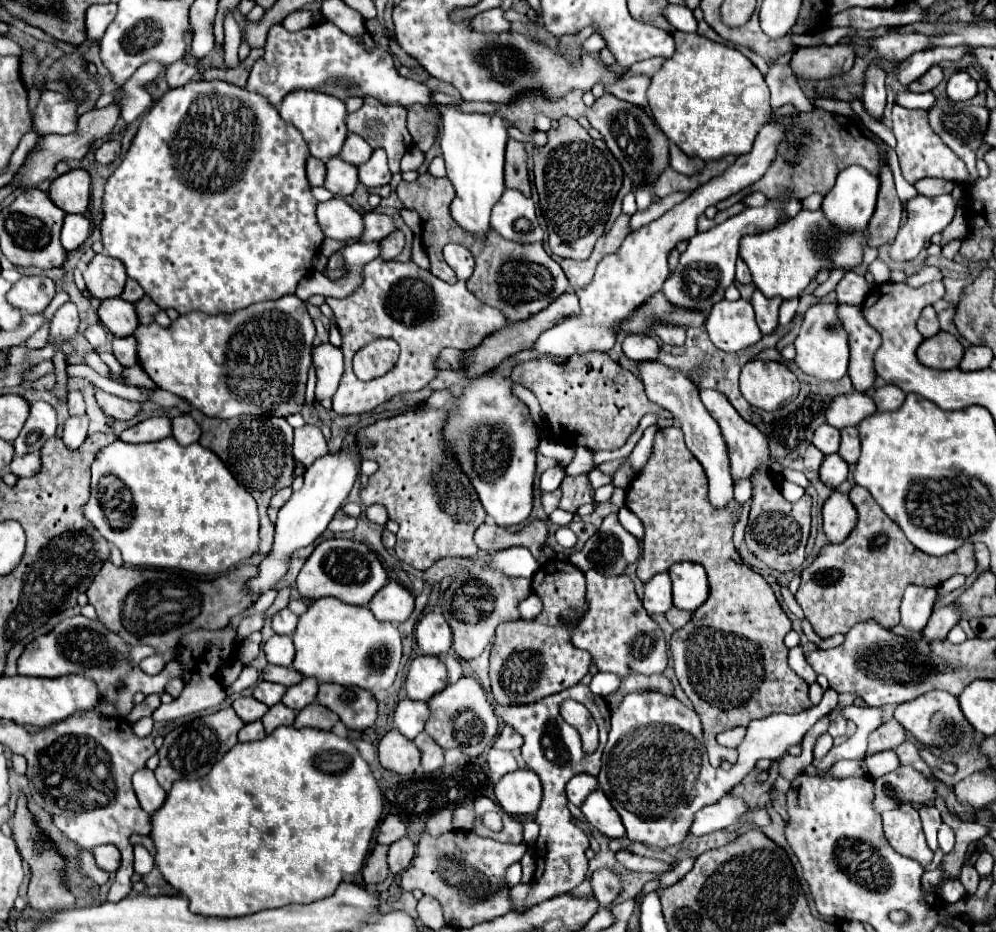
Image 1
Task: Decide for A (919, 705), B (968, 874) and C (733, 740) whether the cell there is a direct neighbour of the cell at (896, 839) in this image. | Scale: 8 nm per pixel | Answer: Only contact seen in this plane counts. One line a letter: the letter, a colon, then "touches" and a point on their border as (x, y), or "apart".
A: apart
B: apart
C: apart

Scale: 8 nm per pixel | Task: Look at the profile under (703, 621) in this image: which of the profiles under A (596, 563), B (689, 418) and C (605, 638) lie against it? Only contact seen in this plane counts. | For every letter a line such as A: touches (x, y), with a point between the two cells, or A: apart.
A: touches (640, 553)
B: touches (703, 471)
C: touches (668, 649)

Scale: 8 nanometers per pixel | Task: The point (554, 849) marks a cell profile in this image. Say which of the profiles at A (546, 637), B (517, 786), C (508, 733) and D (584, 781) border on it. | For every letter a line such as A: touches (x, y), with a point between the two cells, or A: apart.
A: touches (542, 697)
B: touches (541, 788)
C: touches (518, 733)
D: touches (573, 776)

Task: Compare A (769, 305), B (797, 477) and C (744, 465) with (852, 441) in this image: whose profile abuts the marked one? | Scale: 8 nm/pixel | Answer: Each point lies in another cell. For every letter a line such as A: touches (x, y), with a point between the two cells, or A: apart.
A: apart
B: apart
C: apart

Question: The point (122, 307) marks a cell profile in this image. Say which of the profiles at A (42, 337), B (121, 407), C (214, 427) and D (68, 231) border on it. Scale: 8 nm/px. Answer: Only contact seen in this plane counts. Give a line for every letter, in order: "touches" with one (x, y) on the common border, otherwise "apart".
A: apart
B: apart
C: apart
D: apart

